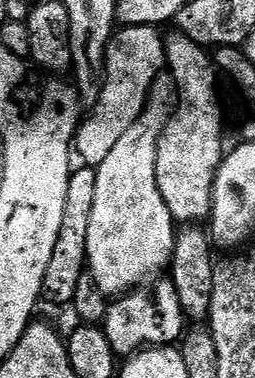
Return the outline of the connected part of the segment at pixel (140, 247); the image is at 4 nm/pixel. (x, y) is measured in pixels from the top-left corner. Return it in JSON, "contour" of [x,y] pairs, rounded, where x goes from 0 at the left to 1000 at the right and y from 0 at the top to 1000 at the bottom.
{"contour":[[[655,201],[612,206],[553,307],[522,328],[522,339],[506,339],[506,349],[475,360],[467,378],[443,389],[443,402],[427,402],[427,413],[412,413],[412,423],[396,423],[373,450],[380,497],[365,508],[365,571],[349,571],[341,714],[369,735],[380,762],[416,783],[478,783],[667,706],[694,590],[631,519],[631,497],[616,497],[616,381],[647,339],[671,325],[690,278],[682,214]]]}

